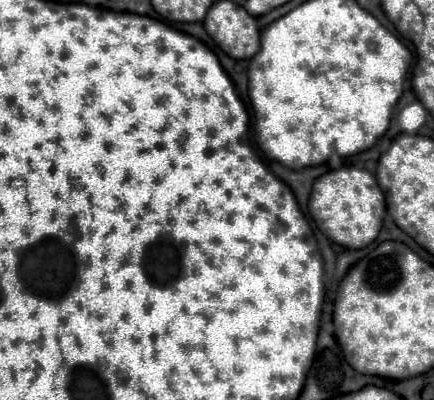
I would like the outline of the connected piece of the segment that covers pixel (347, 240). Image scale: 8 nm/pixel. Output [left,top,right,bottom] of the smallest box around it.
[309,166,385,248]

